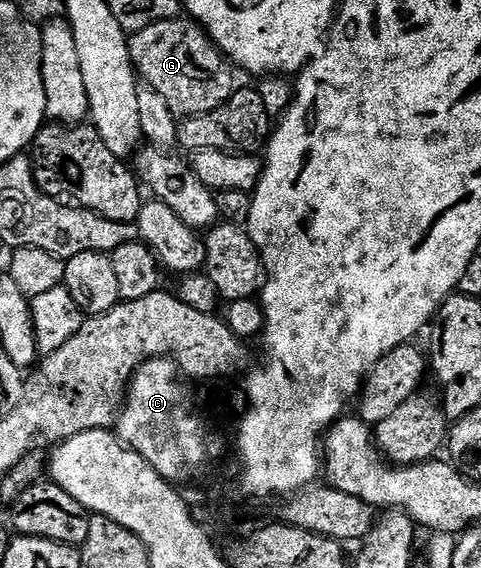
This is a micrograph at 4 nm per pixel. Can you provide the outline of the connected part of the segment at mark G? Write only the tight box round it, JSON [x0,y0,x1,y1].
[129,18,236,118]

